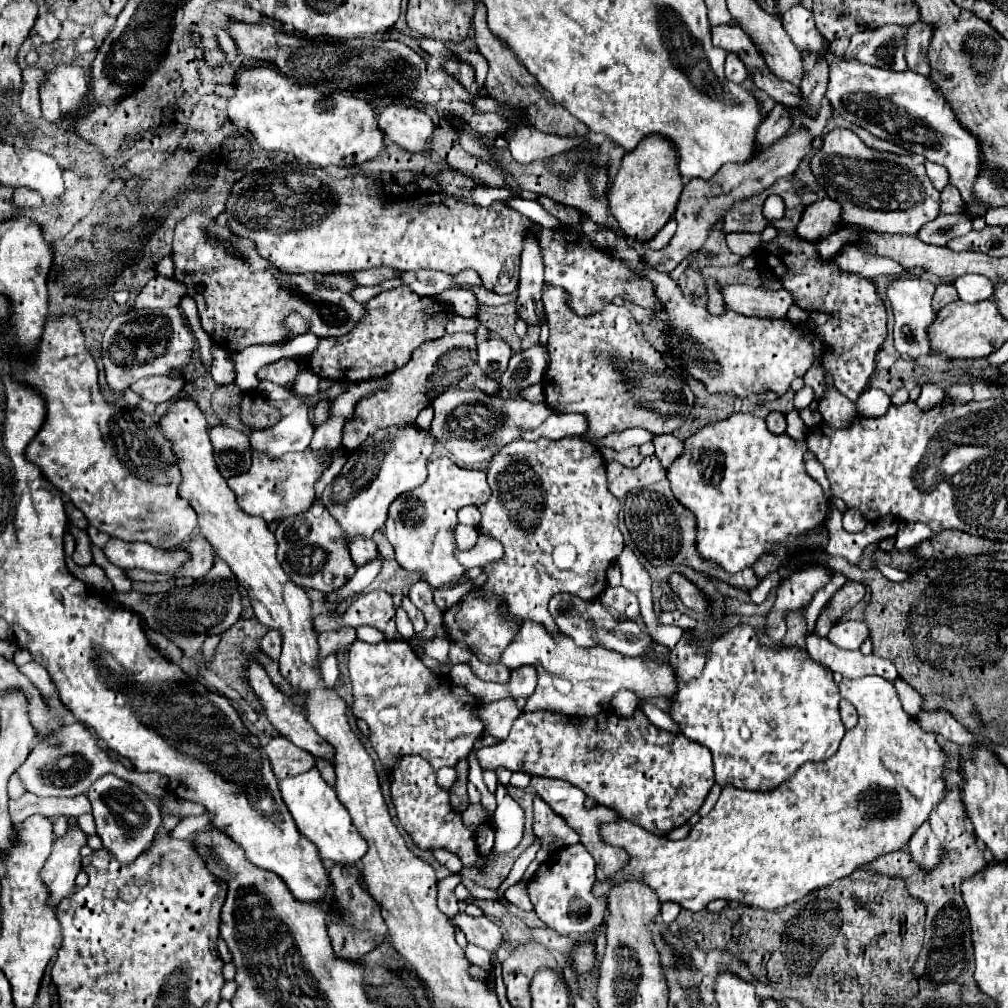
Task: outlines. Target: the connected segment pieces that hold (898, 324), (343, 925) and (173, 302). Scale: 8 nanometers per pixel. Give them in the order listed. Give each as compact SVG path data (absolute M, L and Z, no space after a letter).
M892 279L888 283L886 295L894 311L894 347L906 359L926 357L930 353L926 329L934 321L934 315L936 315L930 307L930 301L932 301L930 289L934 289L934 285L926 279Z
M334 863L330 869L330 879L334 883L334 893L336 899L332 903L334 915L328 925L328 935L332 941L334 957L344 959L344 961L356 961L362 955L370 953L376 945L380 945L388 933L386 923L380 915L378 903L370 899L370 893L360 885L360 869L356 865L344 865L344 863Z
M154 277L136 297L134 301L134 309L166 309L166 307L176 307L178 305L178 297L182 297L182 291L186 291L180 283L176 283L174 279L166 279L166 277Z

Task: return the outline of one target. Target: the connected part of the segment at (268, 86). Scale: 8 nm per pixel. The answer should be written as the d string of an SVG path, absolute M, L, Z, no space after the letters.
M246 67L234 73L236 93L228 99L228 119L238 131L252 133L266 151L286 151L314 167L352 167L374 159L384 149L374 107L354 95L320 93L296 87L270 67Z

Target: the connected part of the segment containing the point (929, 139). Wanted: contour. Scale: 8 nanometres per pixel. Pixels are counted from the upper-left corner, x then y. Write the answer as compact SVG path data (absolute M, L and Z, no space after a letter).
M794 7L794 11L788 11L782 17L782 25L802 55L824 57L828 61L830 77L826 99L834 107L834 113L864 127L880 139L904 147L908 153L922 153L928 161L944 165L950 173L950 183L958 187L962 199L972 201L972 185L982 163L978 139L974 139L970 131L964 131L958 119L954 119L950 103L946 103L940 91L934 91L934 83L930 83L928 77L912 71L888 71L836 55L830 41L826 41L826 37L816 29L810 9Z

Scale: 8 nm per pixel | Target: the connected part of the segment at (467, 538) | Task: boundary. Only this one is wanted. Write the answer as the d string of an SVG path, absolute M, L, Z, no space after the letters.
M458 523L458 525L454 527L454 539L456 539L456 549L468 551L468 549L472 549L472 547L476 545L476 541L478 541L478 529Z

